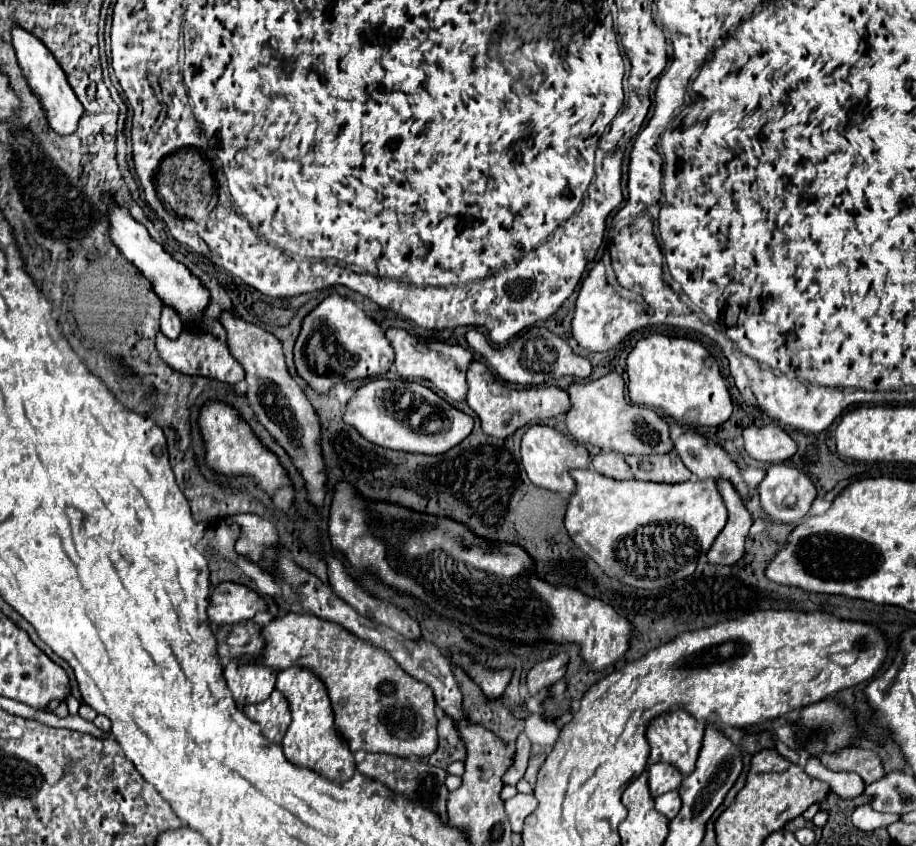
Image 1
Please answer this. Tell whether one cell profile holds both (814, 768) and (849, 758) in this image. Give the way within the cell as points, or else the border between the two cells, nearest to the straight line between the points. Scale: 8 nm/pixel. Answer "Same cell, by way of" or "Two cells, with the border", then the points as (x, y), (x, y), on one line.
Two cells, with the border (820, 758), (820, 761), (831, 770), (853, 771), (859, 774), (859, 776), (861, 776), (861, 778), (863, 778), (863, 780), (865, 781), (866, 785)

